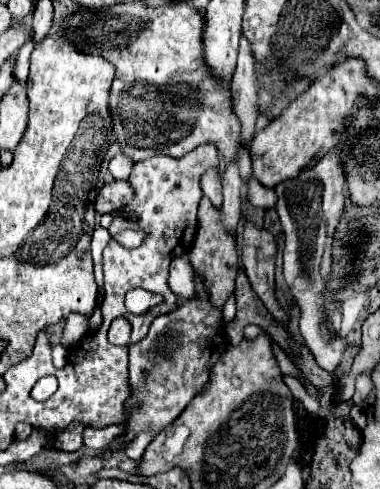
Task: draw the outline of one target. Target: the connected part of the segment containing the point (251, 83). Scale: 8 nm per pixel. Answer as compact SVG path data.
M240 38L240 52L238 52L236 72L230 84L232 92L232 112L238 116L240 122L240 144L246 148L256 132L258 120L258 88L256 88L256 64L248 46L248 40Z

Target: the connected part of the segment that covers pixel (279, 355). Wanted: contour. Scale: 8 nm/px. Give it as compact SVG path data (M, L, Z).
M272 341L272 347L283 374L292 375L294 377L302 375L302 372L293 364L286 353L274 341Z

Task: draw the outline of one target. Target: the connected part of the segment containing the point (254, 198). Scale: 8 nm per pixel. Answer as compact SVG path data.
M248 178L246 182L248 192L246 192L246 202L254 208L274 208L276 204L276 194L272 188L262 186L256 178Z

